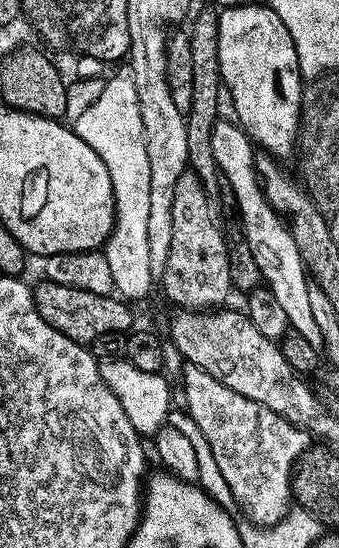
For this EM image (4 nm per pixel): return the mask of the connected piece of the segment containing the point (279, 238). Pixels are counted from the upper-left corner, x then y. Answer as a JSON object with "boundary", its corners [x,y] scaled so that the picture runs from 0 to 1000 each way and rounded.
{"boundary":[[[667,215],[649,217],[628,237],[625,259],[628,288],[640,288],[649,314],[661,314],[676,325],[696,354],[690,378],[705,380],[717,392],[717,423],[729,429],[720,431],[723,442],[735,456],[746,456],[746,473],[764,487],[773,516],[796,526],[799,535],[817,542],[820,555],[841,564],[861,600],[888,608],[900,624],[950,630],[947,595],[935,595],[935,580],[923,575],[923,558],[912,546],[912,529],[923,518],[855,414],[785,361],[776,332],[752,308],[755,265],[702,224],[681,221],[678,226]]]}

